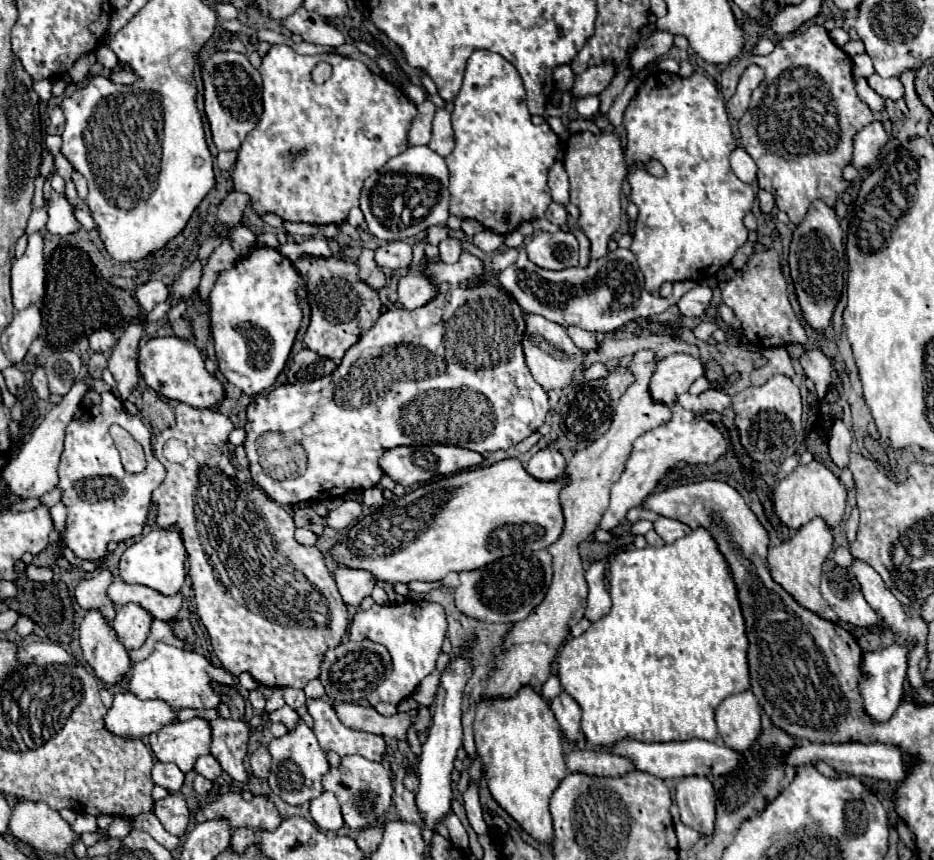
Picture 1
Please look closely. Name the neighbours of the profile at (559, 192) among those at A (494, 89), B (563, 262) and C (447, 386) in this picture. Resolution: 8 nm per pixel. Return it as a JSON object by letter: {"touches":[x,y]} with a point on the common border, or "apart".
{"A":{"touches":[547,182]},"B":"apart","C":"apart"}

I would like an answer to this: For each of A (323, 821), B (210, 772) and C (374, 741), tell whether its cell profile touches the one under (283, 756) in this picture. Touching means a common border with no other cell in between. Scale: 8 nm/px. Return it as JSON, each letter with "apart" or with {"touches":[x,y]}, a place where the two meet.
{"A":{"touches":[316,796]},"B":"apart","C":{"touches":[317,741]}}

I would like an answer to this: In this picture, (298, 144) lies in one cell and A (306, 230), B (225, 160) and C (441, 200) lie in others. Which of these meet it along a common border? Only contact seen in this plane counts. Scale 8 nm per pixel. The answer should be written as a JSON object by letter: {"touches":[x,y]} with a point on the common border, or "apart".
{"A":{"touches":[302,222]},"B":{"touches":[235,161]},"C":{"touches":[377,170]}}

